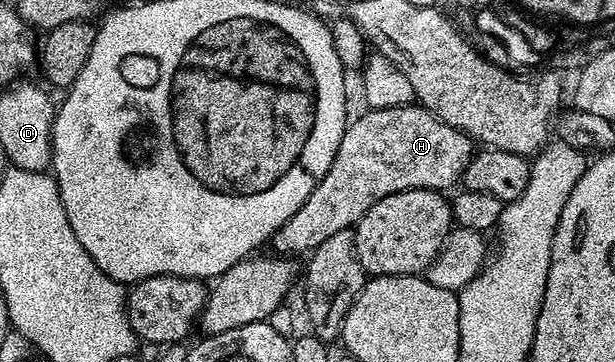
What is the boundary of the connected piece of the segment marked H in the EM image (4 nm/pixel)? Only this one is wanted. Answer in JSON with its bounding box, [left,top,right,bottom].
[271,105,475,256]

